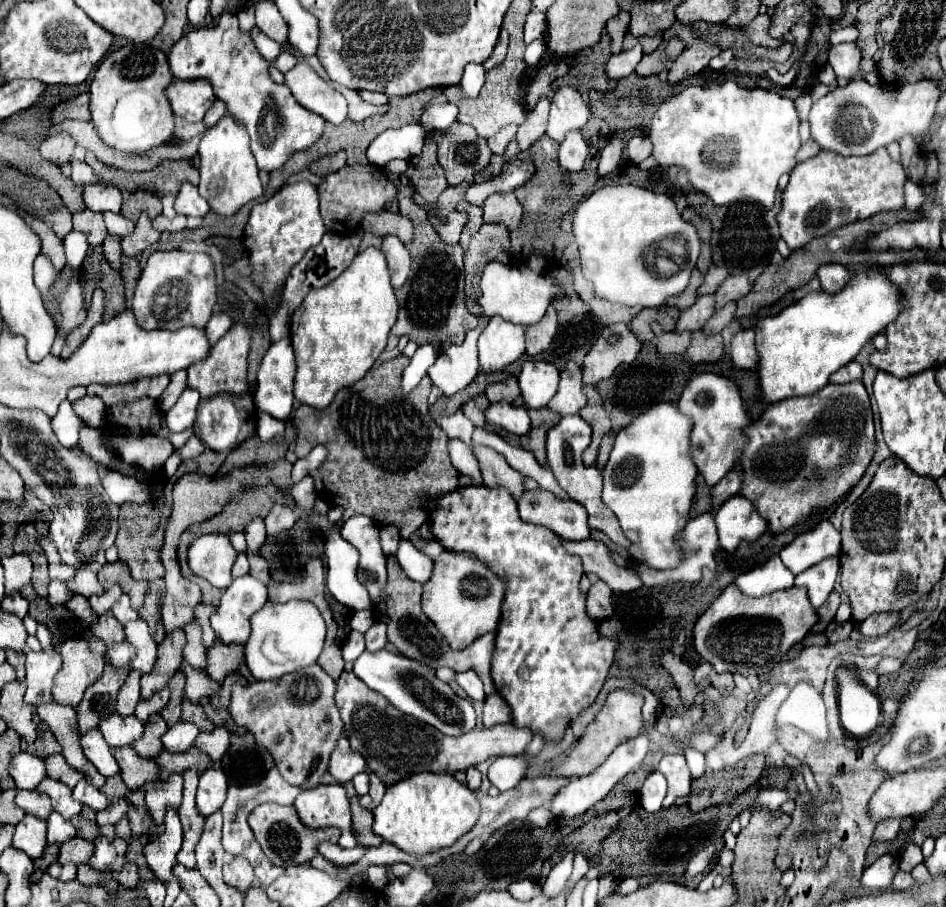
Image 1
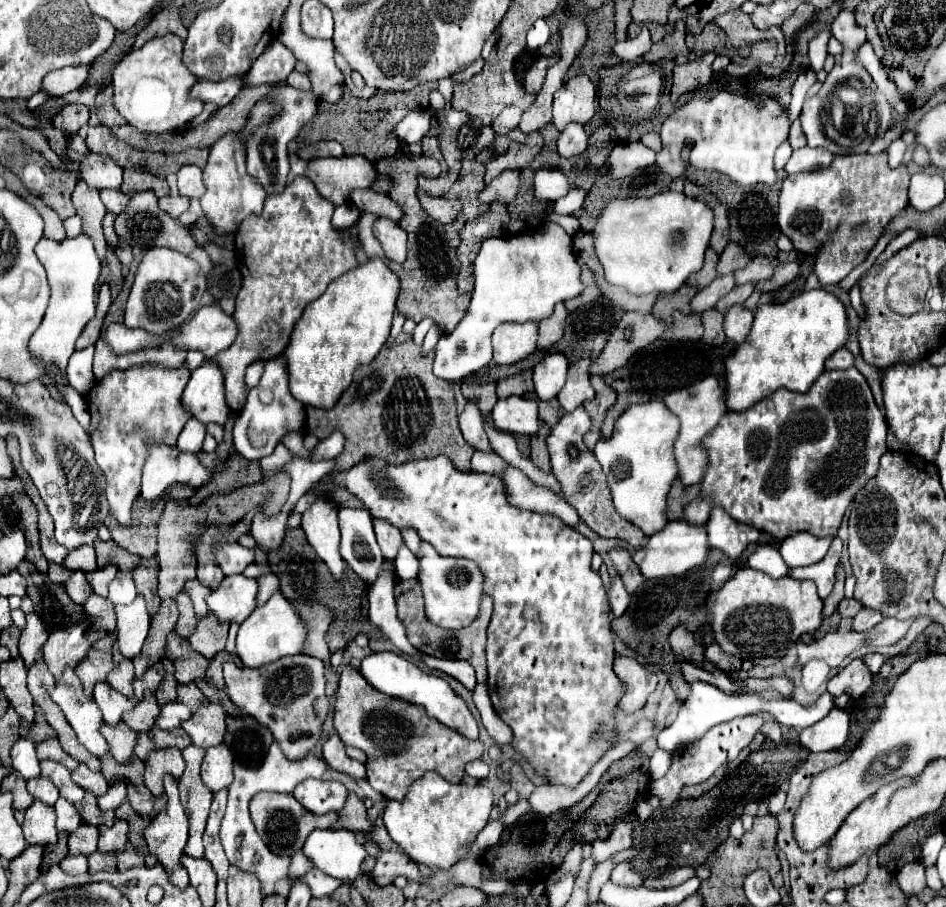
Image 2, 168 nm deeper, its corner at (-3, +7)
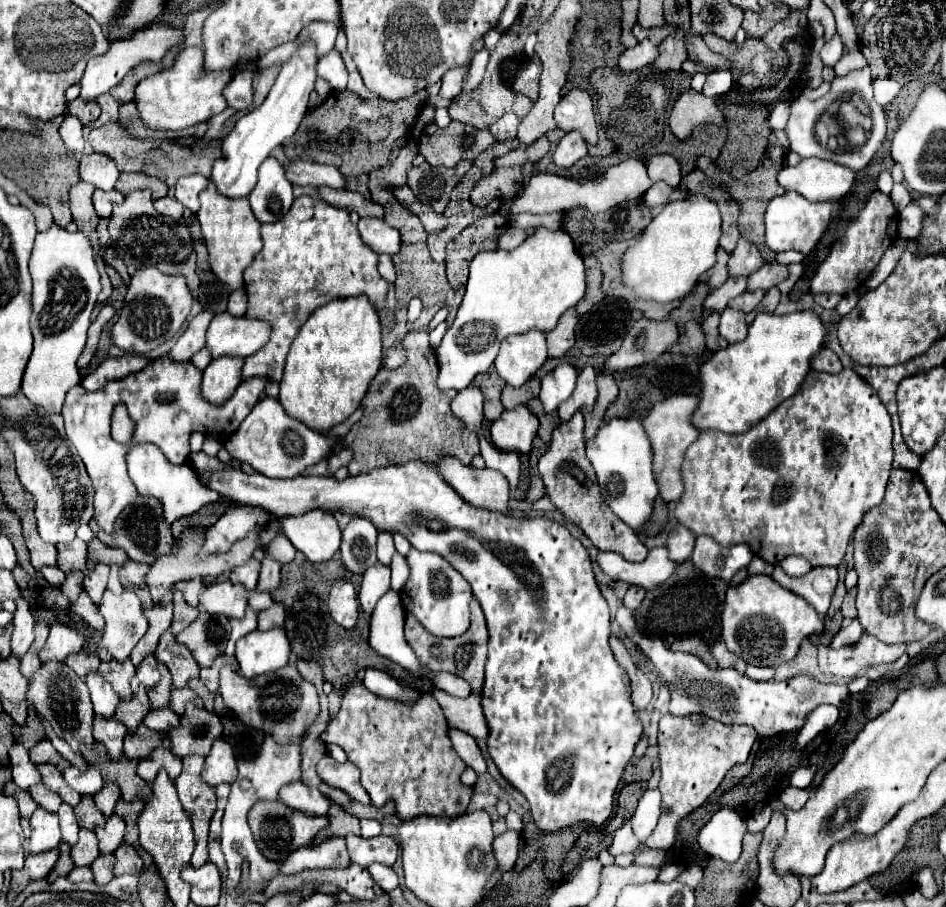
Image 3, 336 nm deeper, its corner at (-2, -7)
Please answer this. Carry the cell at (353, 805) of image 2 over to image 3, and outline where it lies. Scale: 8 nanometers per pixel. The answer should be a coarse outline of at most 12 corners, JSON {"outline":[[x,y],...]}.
{"outline":[[329,808],[329,834],[359,834],[359,818]]}

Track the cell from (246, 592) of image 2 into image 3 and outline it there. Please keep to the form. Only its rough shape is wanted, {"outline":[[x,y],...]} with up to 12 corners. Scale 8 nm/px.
{"outline":[[229,578],[203,588],[199,606],[243,618],[247,590]]}

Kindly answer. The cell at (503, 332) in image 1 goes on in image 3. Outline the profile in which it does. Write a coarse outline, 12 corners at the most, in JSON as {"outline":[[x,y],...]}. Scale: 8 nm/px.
{"outline":[[545,334],[503,340],[497,374],[523,386],[547,360]]}

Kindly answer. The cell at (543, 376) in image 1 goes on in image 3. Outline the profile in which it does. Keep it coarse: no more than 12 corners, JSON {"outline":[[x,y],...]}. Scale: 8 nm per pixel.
{"outline":[[559,364],[541,380],[539,400],[553,412],[571,396],[577,368]]}

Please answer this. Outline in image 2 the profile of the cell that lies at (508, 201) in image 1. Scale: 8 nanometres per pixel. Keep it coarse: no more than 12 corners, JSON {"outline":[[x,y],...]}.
{"outline":[[504,170],[482,192],[480,202],[510,204],[520,172]]}

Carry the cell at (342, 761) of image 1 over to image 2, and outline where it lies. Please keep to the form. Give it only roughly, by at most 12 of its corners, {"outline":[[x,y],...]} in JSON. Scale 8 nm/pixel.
{"outline":[[338,734],[326,740],[322,754],[330,768],[366,778],[366,766],[346,754]]}

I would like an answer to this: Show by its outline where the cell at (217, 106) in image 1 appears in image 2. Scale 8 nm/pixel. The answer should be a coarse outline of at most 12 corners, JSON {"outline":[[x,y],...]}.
{"outline":[[278,40],[258,56],[244,86],[284,82],[296,58]]}

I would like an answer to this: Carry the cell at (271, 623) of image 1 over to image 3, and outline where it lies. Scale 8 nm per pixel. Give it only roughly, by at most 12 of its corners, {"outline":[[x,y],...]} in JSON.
{"outline":[[283,628],[255,630],[237,642],[245,678],[289,662]]}

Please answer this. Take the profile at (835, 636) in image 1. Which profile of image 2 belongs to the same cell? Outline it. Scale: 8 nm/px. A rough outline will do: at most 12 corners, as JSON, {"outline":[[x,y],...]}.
{"outline":[[842,600],[842,618],[854,618],[862,606],[856,600]]}

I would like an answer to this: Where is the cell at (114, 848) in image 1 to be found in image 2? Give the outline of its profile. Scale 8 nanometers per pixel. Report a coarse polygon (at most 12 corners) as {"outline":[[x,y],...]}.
{"outline":[[128,824],[100,826],[98,850],[120,852],[126,846]]}

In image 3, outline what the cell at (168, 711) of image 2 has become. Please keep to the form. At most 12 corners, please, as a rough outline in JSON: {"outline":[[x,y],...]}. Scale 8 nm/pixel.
{"outline":[[151,708],[143,724],[157,732],[179,726],[171,708]]}

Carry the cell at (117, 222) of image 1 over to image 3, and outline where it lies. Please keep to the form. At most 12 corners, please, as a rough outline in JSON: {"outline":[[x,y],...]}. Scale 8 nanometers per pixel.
{"outline":[[115,188],[93,192],[93,206],[109,218],[113,204],[123,202]]}

